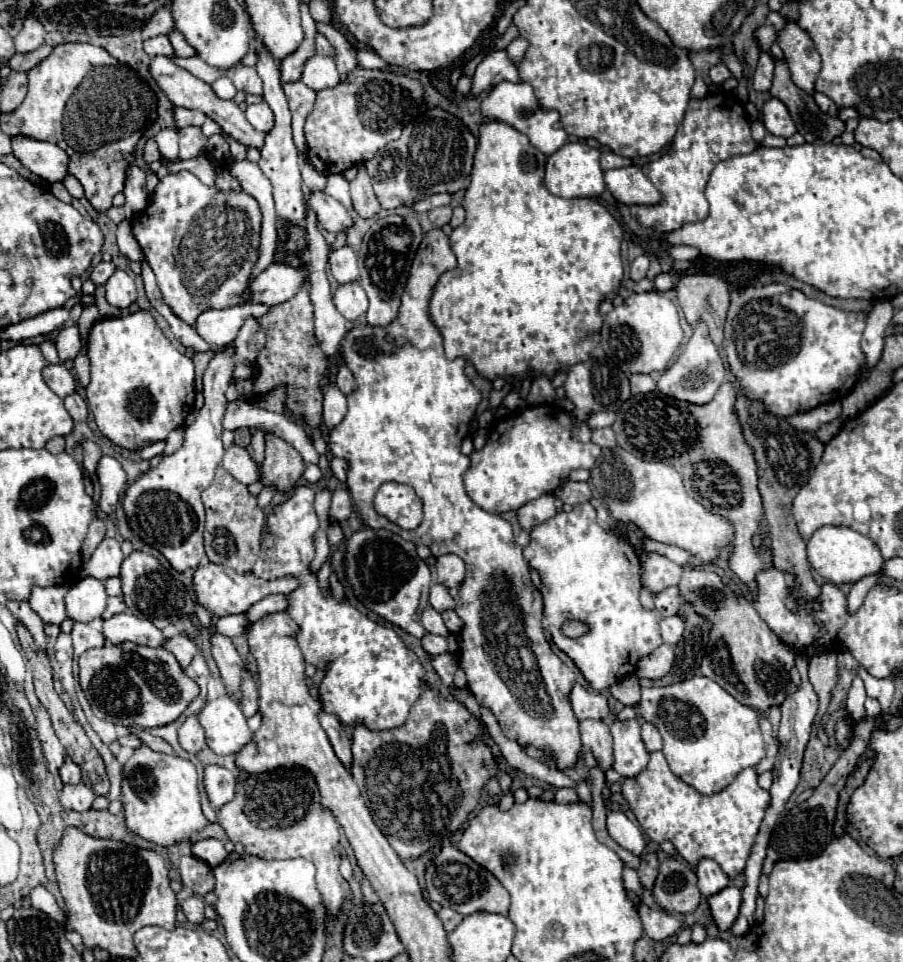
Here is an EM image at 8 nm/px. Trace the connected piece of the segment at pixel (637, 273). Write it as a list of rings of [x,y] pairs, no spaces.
[[[645,255],[637,257],[637,259],[631,263],[631,271],[629,271],[631,281],[635,281],[635,283],[637,283],[637,281],[641,281],[641,279],[645,277],[647,269],[649,269],[649,257],[645,257]]]

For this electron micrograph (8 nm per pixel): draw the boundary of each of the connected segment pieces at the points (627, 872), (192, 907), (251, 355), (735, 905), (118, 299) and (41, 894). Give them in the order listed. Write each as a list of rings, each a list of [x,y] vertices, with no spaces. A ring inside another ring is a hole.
[[[625,867],[623,869],[623,883],[629,891],[641,895],[641,883],[639,883],[639,877],[637,877],[637,871],[631,869],[631,867]]]
[[[189,897],[183,905],[181,905],[181,909],[183,909],[183,913],[187,915],[187,919],[191,921],[191,923],[195,923],[195,925],[201,925],[203,921],[205,921],[205,905],[203,905],[203,899],[199,899],[199,897]]]
[[[249,317],[237,339],[235,339],[235,353],[237,353],[237,361],[243,365],[253,365],[259,351],[265,345],[265,331],[261,331],[261,325],[257,323],[257,317]]]
[[[725,887],[709,899],[711,915],[719,929],[729,929],[741,909],[741,887]]]
[[[117,269],[109,277],[109,281],[105,283],[105,291],[107,291],[109,305],[119,307],[119,309],[127,309],[137,299],[137,291],[135,291],[133,279],[121,269]]]
[[[37,885],[33,891],[31,891],[31,905],[43,913],[47,913],[51,919],[55,919],[59,925],[65,925],[65,913],[59,909],[53,893],[49,893],[43,885]]]

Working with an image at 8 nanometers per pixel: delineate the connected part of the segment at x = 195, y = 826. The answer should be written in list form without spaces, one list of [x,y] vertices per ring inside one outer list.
[[[147,745],[133,751],[133,755],[123,765],[121,779],[121,803],[125,825],[129,831],[139,837],[155,843],[155,845],[175,845],[189,843],[191,839],[209,825],[207,817],[201,811],[201,795],[199,795],[199,777],[197,769],[191,761],[181,759],[177,755],[165,755],[149,749]]]

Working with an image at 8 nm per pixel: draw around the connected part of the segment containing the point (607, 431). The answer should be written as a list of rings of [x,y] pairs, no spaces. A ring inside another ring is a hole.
[[[611,427],[595,429],[595,431],[593,431],[591,441],[593,441],[595,445],[599,445],[599,447],[609,447],[609,449],[617,445],[617,443],[615,443],[615,435],[613,435],[613,429],[611,429]]]

